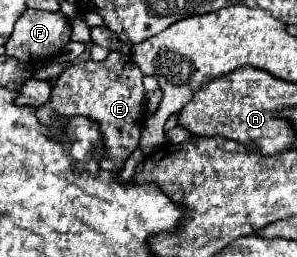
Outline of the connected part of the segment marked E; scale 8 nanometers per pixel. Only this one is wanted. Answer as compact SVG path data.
M113 50L101 62L85 60L85 62L79 62L79 64L67 68L55 82L51 102L47 102L45 106L39 106L37 112L39 112L39 120L47 126L61 126L61 122L55 120L53 114L59 114L59 116L89 116L89 118L97 120L101 124L101 132L103 132L103 140L105 140L105 154L107 154L107 158L103 160L103 168L105 170L119 170L119 168L123 168L123 162L127 160L127 156L139 146L139 134L141 134L141 128L143 128L143 122L145 122L145 118L141 116L143 98L145 98L143 72L139 70L139 66L135 62L131 62L131 56Z

